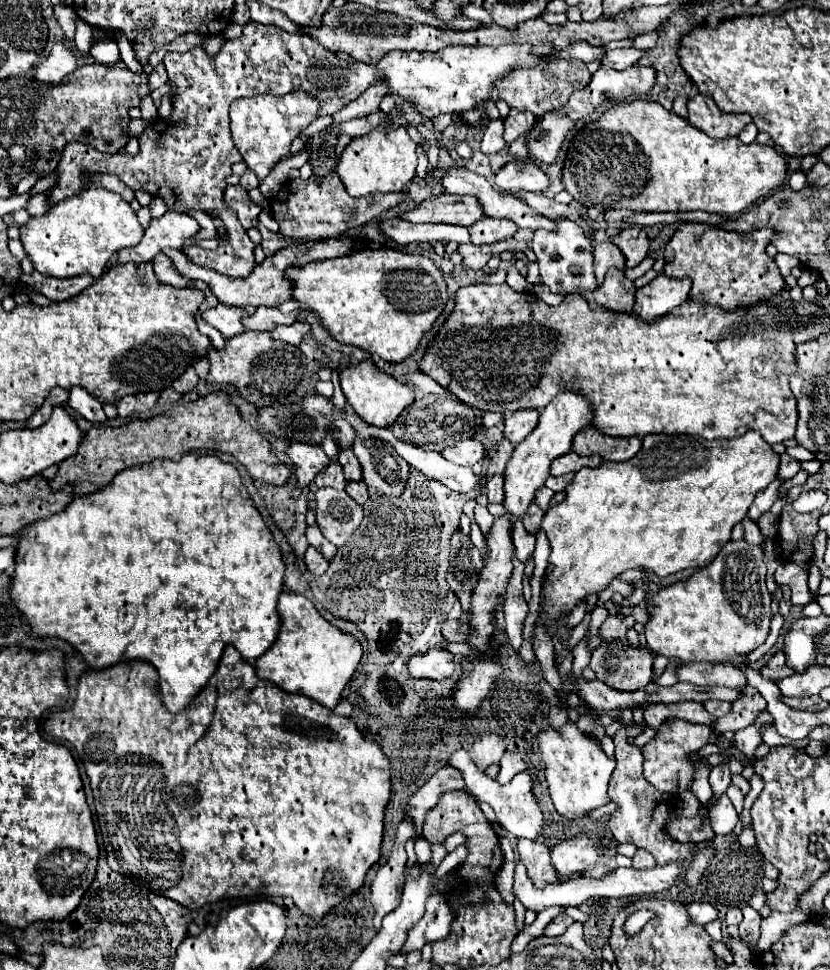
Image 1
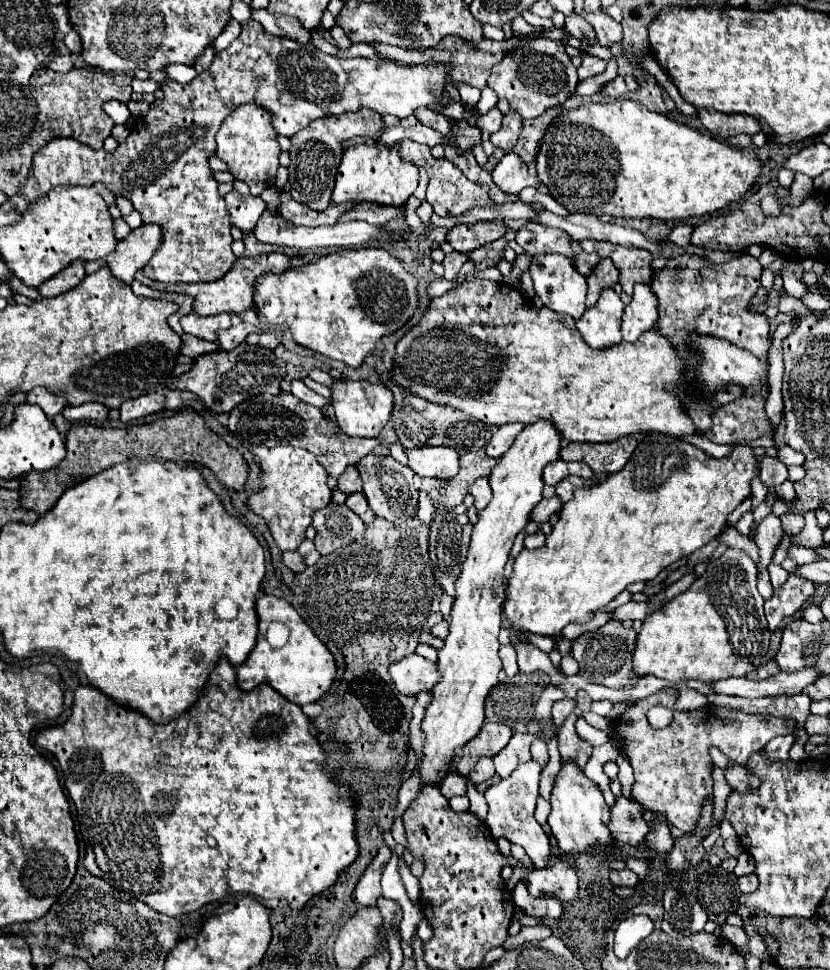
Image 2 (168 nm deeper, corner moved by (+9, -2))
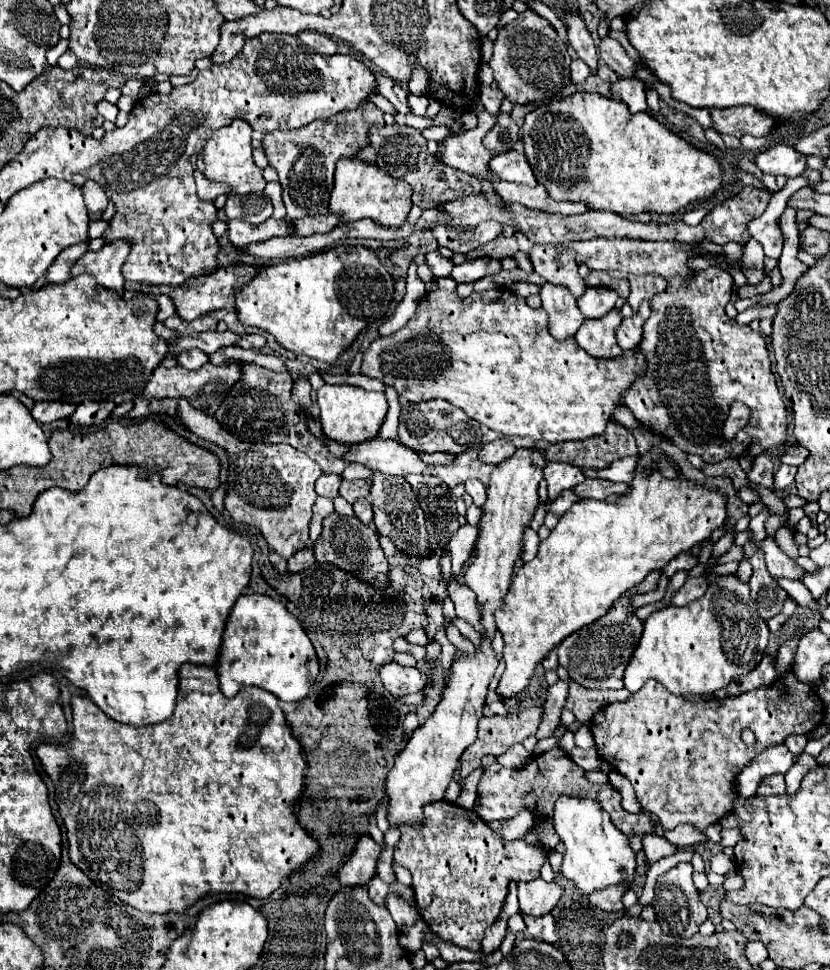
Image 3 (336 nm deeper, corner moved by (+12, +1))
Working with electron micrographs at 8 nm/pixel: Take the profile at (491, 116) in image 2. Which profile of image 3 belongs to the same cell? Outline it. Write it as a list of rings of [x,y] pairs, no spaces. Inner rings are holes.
[[[482,86],[480,88],[480,98],[486,110],[490,110],[492,114],[498,114],[500,110],[500,102],[504,100],[504,94],[498,88],[490,88],[490,86]]]

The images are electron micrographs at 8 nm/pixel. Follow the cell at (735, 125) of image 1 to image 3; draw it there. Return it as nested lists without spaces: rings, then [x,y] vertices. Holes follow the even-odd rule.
[[[736,106],[724,110],[712,108],[710,112],[714,120],[714,130],[718,130],[720,134],[732,134],[736,138],[742,138],[744,134],[766,136],[776,126],[774,116],[768,116],[754,106]]]

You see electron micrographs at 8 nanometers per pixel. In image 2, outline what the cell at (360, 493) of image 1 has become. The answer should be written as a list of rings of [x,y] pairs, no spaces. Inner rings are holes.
[[[353,493],[353,495],[349,495],[347,501],[345,501],[345,505],[347,505],[351,511],[355,511],[357,515],[363,515],[363,513],[369,509],[367,499],[365,499],[363,493]]]

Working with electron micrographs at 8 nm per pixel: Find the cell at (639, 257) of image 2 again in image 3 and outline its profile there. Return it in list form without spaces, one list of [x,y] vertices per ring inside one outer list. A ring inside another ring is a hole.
[[[632,276],[630,278],[630,300],[628,304],[632,306],[634,312],[638,312],[638,306],[644,300],[652,300],[656,294],[664,292],[668,286],[666,280],[662,280],[660,276]]]

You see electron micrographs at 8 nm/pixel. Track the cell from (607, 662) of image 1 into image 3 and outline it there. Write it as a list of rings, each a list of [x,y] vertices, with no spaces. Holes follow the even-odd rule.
[[[622,596],[614,602],[614,608],[602,618],[598,618],[588,628],[570,634],[562,644],[556,648],[558,662],[568,670],[570,678],[578,682],[584,688],[596,688],[596,690],[620,690],[624,688],[622,676],[624,670],[638,646],[638,640],[642,636],[642,620],[636,616],[636,610],[632,608],[632,596]]]

